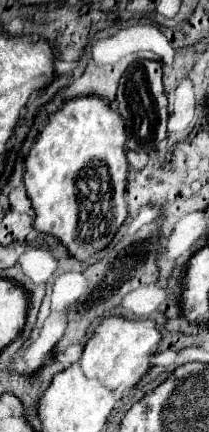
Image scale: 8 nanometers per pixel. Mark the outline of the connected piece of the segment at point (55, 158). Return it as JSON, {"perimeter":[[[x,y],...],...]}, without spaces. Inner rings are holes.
{"perimeter":[[[72,98],[48,118],[44,128],[34,140],[34,146],[26,158],[24,186],[32,208],[36,210],[34,228],[52,236],[58,236],[68,252],[78,260],[86,260],[94,252],[106,248],[116,234],[118,226],[126,220],[126,128],[122,116],[112,110],[102,98]]]}

